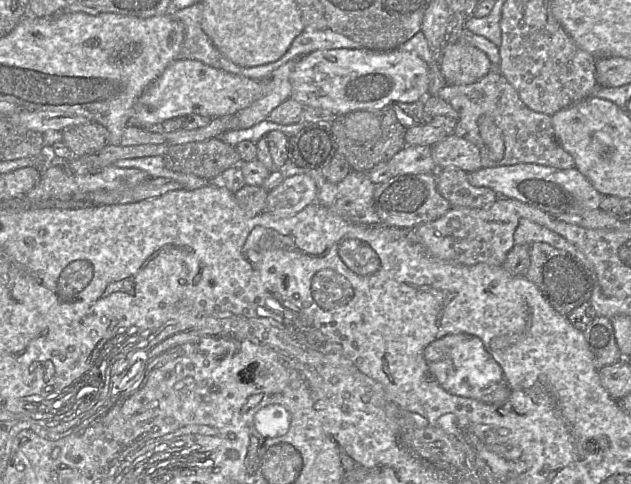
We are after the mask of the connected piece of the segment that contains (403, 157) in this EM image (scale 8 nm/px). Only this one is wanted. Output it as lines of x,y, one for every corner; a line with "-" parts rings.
407,145
387,163
392,177
437,172
431,146

